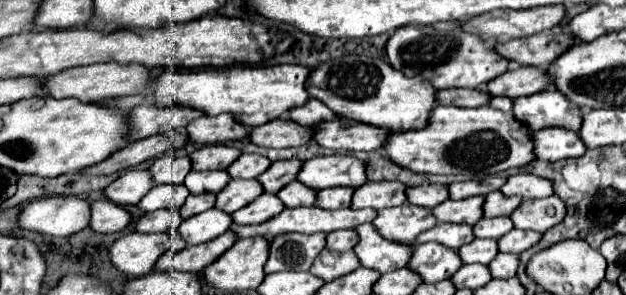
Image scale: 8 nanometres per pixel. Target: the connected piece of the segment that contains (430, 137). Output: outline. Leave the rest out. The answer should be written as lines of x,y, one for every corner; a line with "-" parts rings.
437,105
429,129
413,133
391,133
385,153
401,167
417,173
463,175
467,179
495,175
513,167
529,165
535,159
535,145
527,125
517,121
511,113
493,107
461,109

